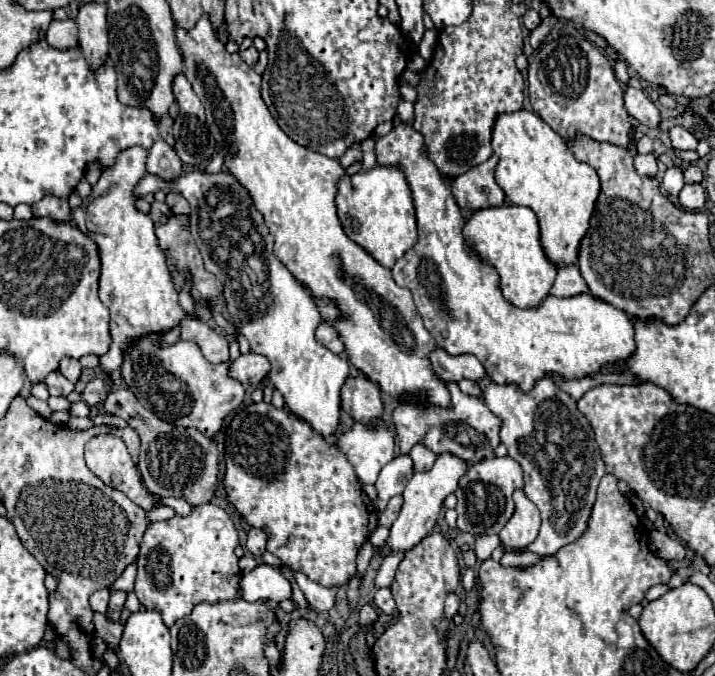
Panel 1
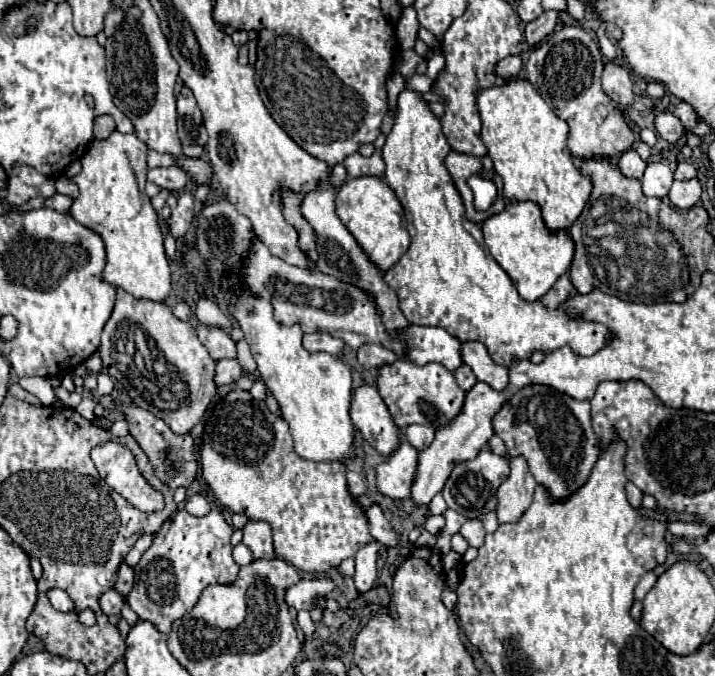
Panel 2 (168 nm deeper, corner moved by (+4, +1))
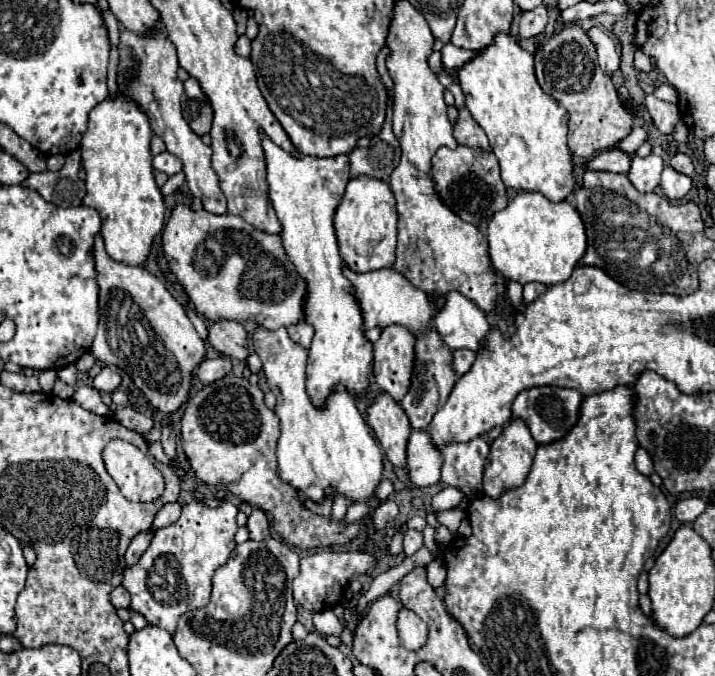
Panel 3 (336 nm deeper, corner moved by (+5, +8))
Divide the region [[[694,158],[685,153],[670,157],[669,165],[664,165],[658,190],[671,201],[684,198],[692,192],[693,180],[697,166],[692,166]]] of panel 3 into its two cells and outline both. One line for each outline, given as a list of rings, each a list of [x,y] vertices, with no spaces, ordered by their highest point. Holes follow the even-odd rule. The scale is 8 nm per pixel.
[[[677,153],[670,157],[669,166],[672,166],[675,172],[694,178],[697,166],[692,166],[692,161],[694,161],[694,158],[685,153]]]
[[[664,165],[658,190],[669,200],[677,201],[692,192],[693,180],[694,178],[675,172],[672,166]]]

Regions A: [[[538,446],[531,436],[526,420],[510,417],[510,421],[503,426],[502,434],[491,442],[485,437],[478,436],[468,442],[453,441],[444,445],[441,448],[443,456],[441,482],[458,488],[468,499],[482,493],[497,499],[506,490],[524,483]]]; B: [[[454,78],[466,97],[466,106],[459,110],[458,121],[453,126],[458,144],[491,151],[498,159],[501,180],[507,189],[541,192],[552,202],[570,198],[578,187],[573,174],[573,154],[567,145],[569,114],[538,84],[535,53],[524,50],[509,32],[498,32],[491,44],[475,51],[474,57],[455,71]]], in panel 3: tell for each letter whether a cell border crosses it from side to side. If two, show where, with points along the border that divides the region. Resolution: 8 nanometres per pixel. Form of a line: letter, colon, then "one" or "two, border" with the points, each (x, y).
A: two, border (490, 442), (488, 444), (488, 459), (483, 467), (481, 476), (483, 492)
B: two, border (465, 106), (471, 117), (483, 131), (491, 150)

